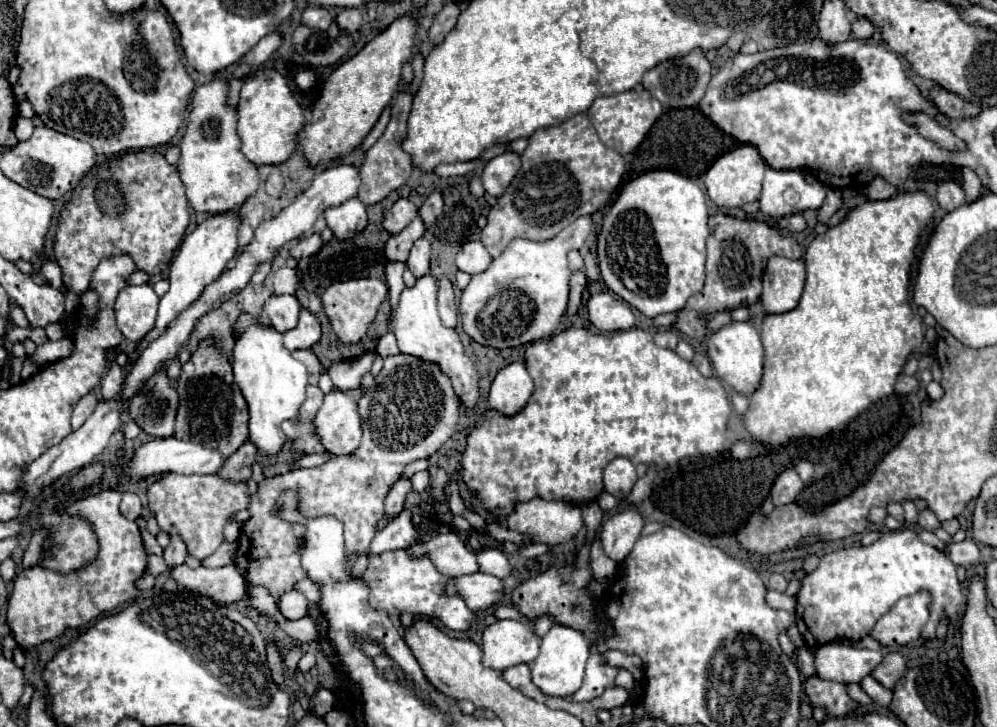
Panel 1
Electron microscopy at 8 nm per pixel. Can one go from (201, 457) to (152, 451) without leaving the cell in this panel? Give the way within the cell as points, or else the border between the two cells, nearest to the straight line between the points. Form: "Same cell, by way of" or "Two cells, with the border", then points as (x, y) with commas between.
Same cell, by way of (169, 457)

